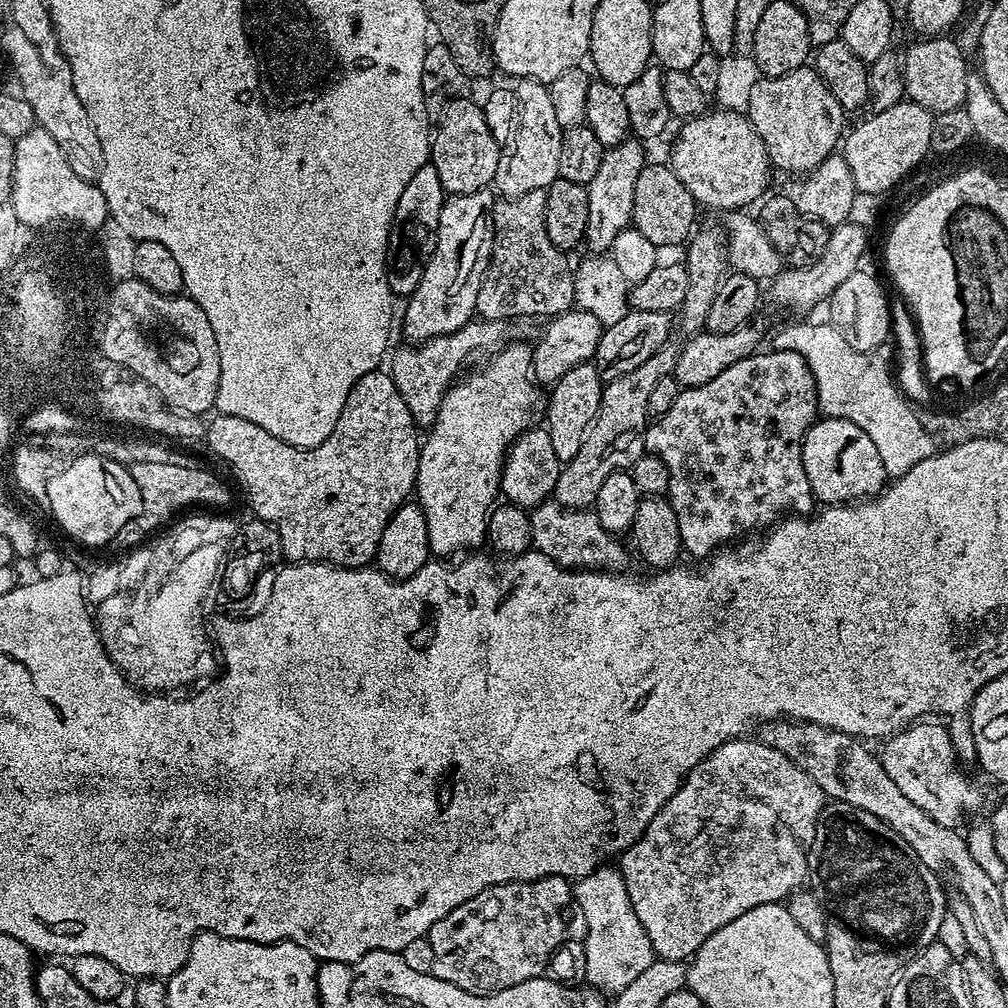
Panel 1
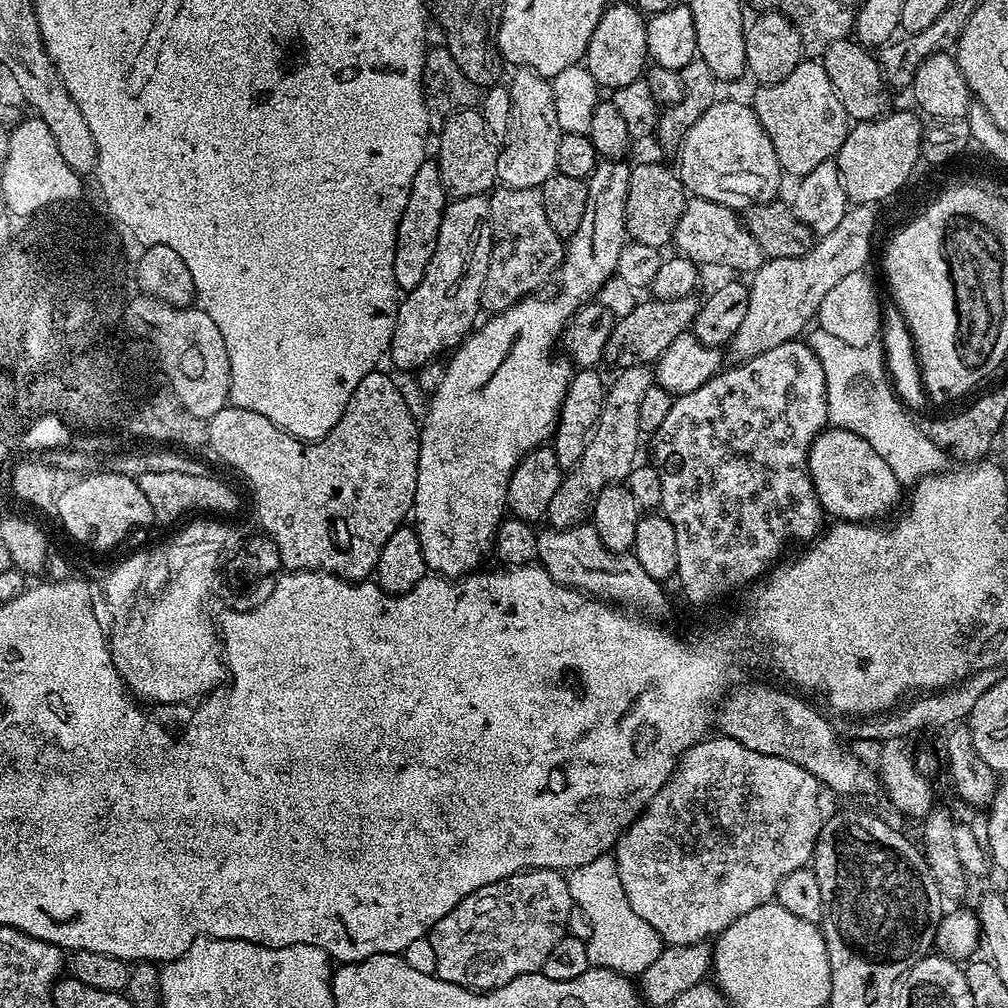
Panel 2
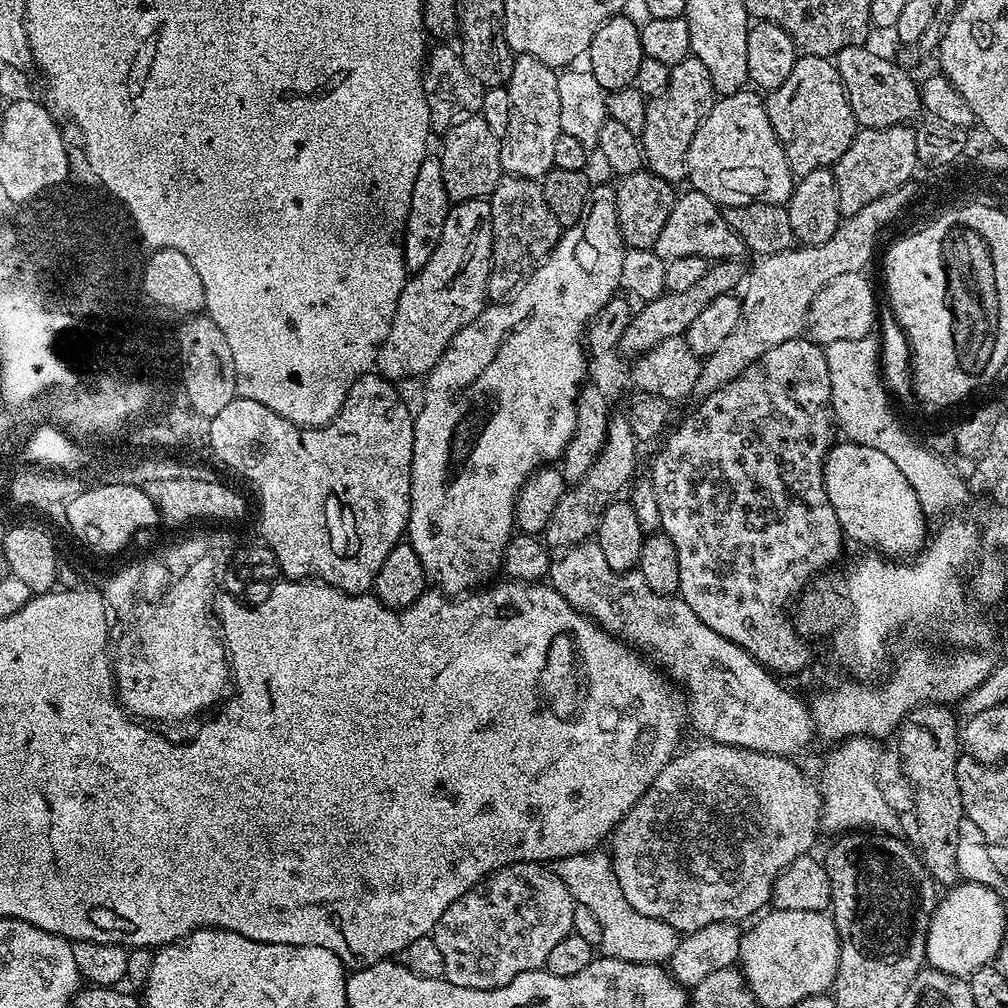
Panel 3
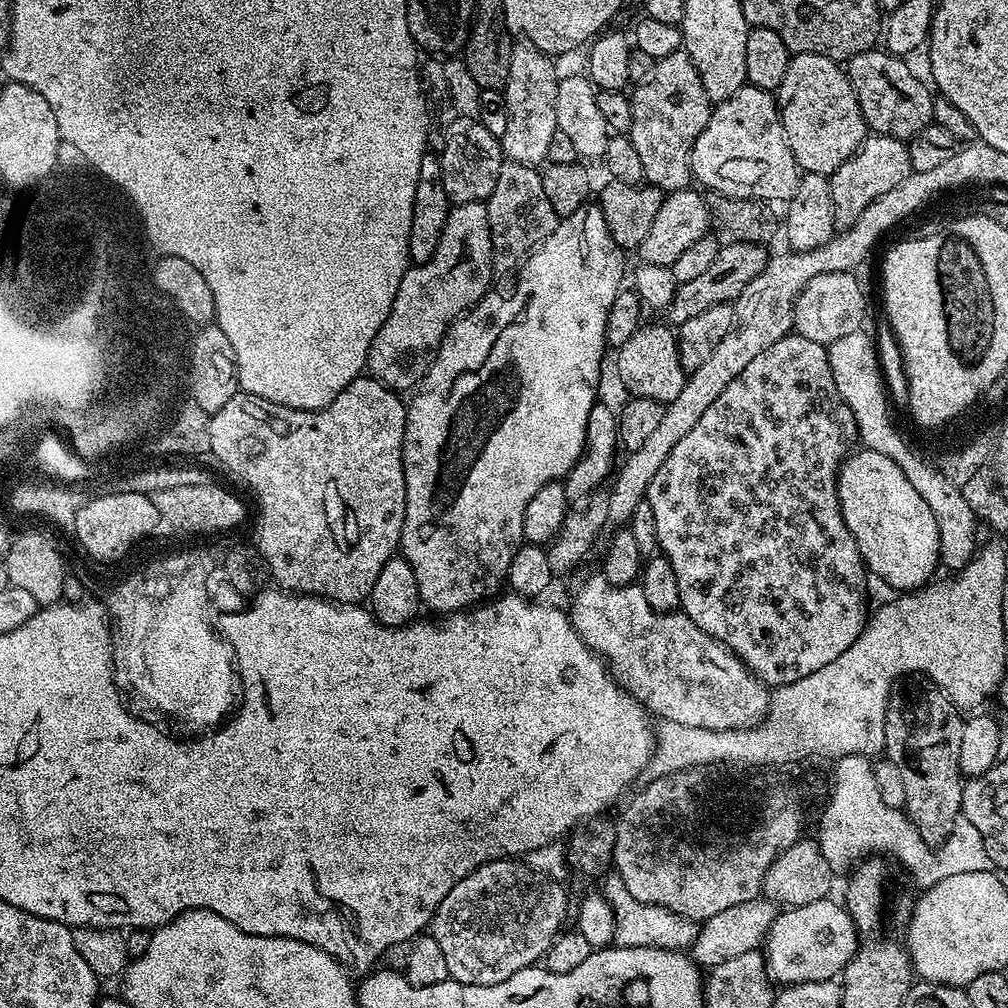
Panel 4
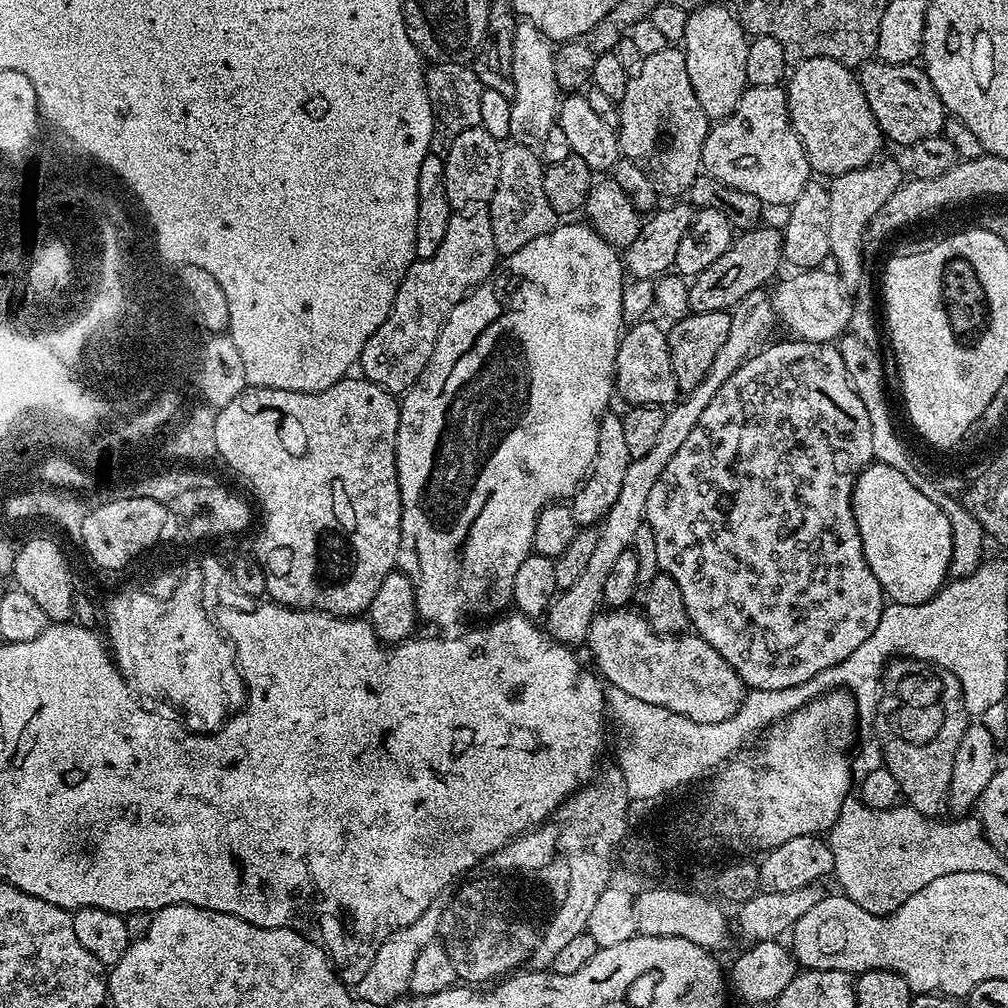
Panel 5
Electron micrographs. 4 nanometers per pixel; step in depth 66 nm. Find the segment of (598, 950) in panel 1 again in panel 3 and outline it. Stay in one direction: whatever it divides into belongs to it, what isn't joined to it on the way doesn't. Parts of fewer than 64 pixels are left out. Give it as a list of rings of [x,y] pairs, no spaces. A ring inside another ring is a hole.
[[[593,850],[567,856],[555,861],[554,871],[558,878],[562,878],[566,890],[570,890],[573,901],[594,914],[600,927],[598,948],[603,955],[639,964],[663,965],[670,960],[680,936],[666,922],[658,918],[646,918],[646,914],[638,914],[638,910],[626,902],[626,894],[622,894],[622,886],[618,886],[612,857],[607,851]]]

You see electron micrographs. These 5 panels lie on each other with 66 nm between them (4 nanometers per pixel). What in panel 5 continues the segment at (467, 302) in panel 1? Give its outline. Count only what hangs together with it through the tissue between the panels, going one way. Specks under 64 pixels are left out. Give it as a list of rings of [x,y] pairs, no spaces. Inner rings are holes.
[[[464,210],[452,215],[446,226],[446,235],[442,237],[442,246],[438,246],[434,258],[413,260],[398,286],[398,294],[394,298],[394,306],[386,322],[382,322],[382,326],[378,326],[378,330],[374,330],[370,338],[366,338],[366,346],[362,346],[362,354],[358,361],[358,368],[364,371],[361,372],[363,379],[374,382],[393,394],[403,394],[410,386],[414,386],[418,374],[422,374],[426,362],[430,362],[430,354],[434,354],[440,327],[444,325],[444,319],[448,317],[450,310],[454,310],[454,306],[458,306],[458,302],[462,302],[472,289],[487,280],[497,264],[494,230],[490,230],[487,211]]]

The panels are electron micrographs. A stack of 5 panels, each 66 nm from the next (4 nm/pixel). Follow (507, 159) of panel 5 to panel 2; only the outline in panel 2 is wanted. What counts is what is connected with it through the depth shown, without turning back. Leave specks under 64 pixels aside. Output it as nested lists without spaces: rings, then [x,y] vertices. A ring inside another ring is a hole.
[[[493,188],[488,196],[488,217],[492,223],[492,253],[480,306],[485,313],[495,314],[539,293],[540,287],[559,273],[566,244],[546,218],[539,188]]]

